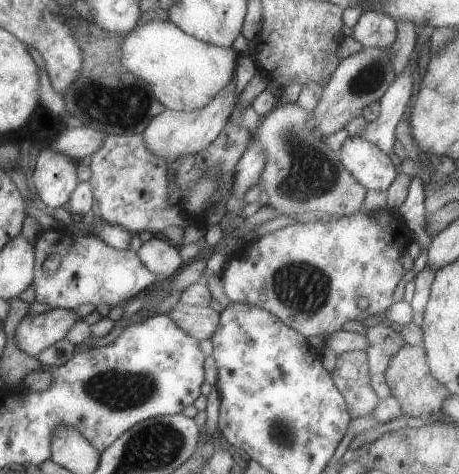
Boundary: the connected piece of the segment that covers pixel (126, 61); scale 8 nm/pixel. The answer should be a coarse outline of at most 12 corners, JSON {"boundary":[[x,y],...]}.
{"boundary":[[169,20],[125,35],[118,59],[165,110],[209,104],[239,54]]}

